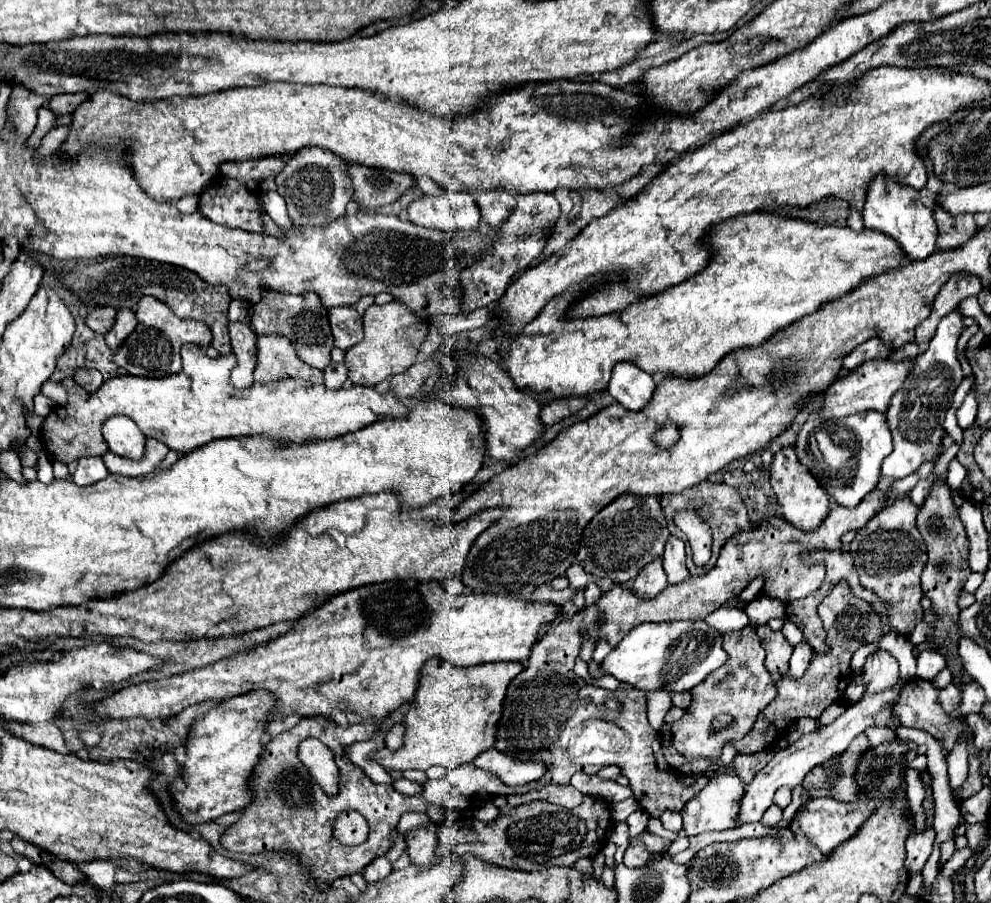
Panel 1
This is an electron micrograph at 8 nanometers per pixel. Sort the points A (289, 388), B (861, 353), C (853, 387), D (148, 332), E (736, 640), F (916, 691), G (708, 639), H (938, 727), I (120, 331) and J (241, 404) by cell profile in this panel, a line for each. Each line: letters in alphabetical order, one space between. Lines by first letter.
A J
B
C
D
E
F H
G
I

